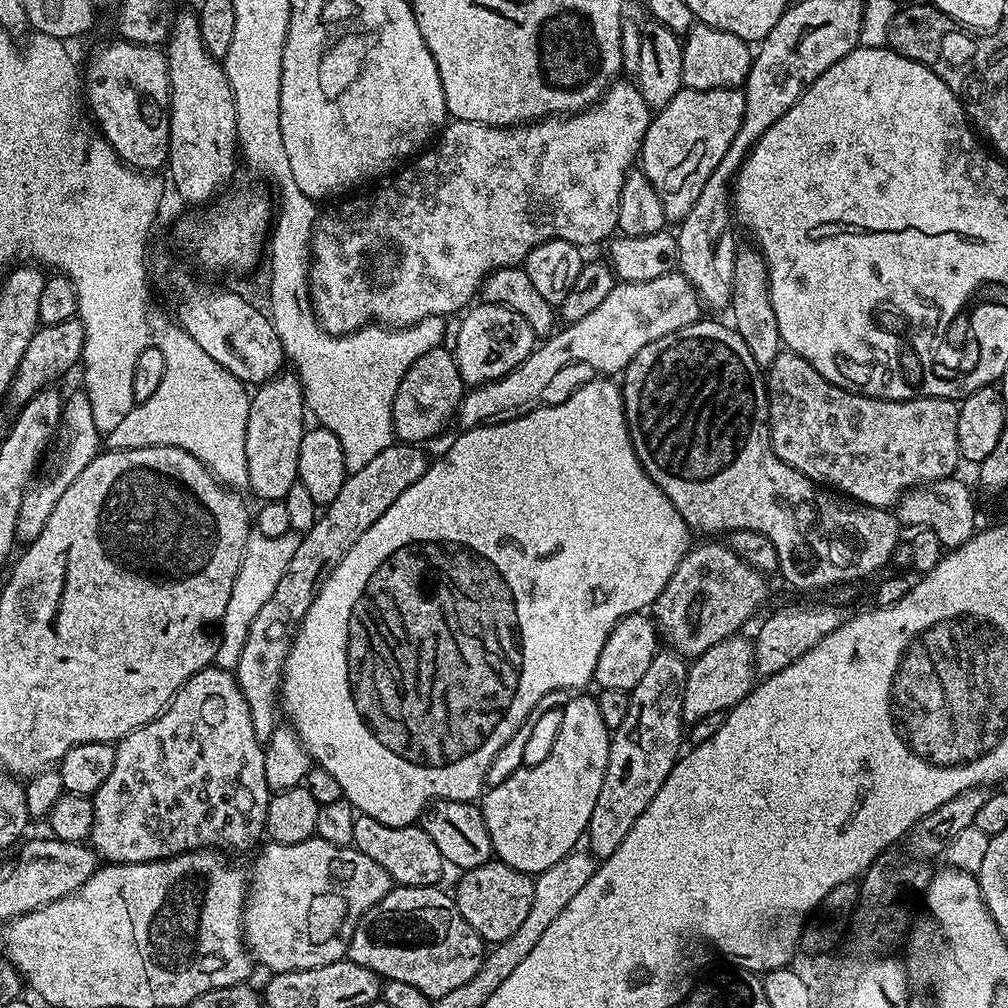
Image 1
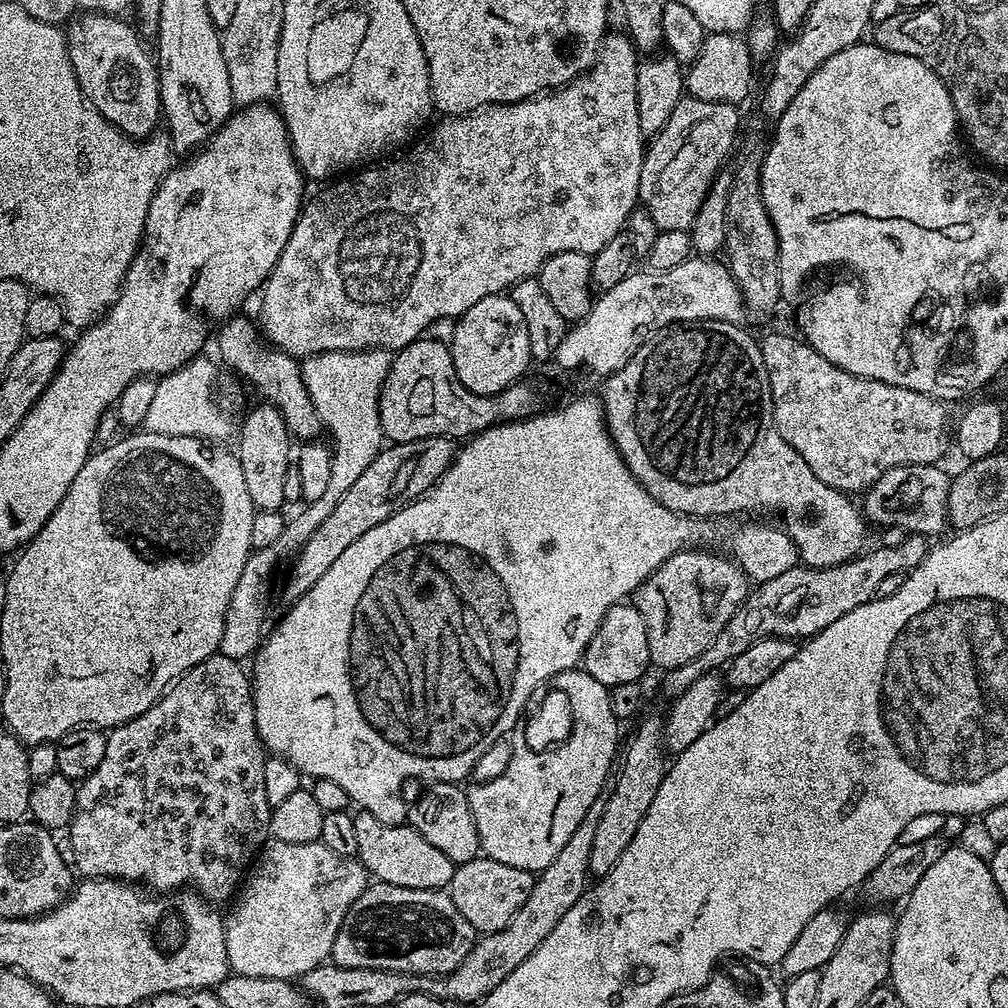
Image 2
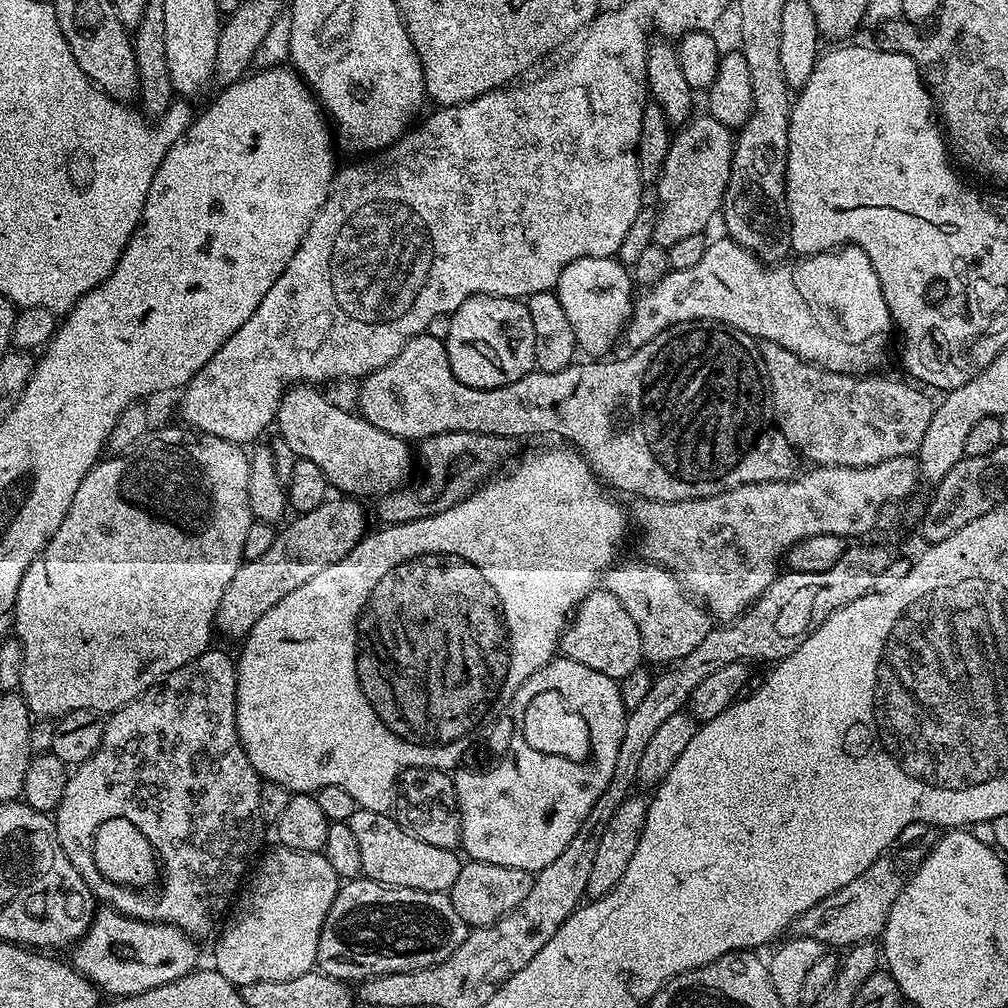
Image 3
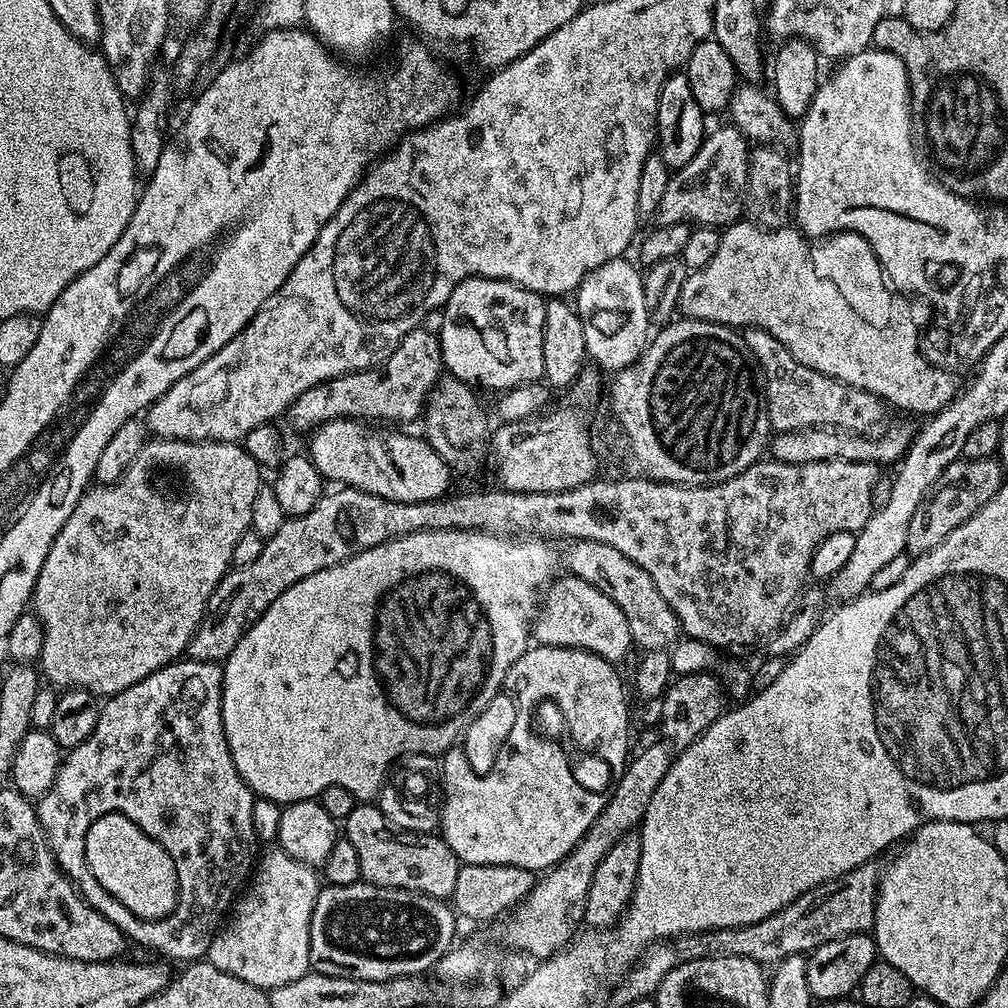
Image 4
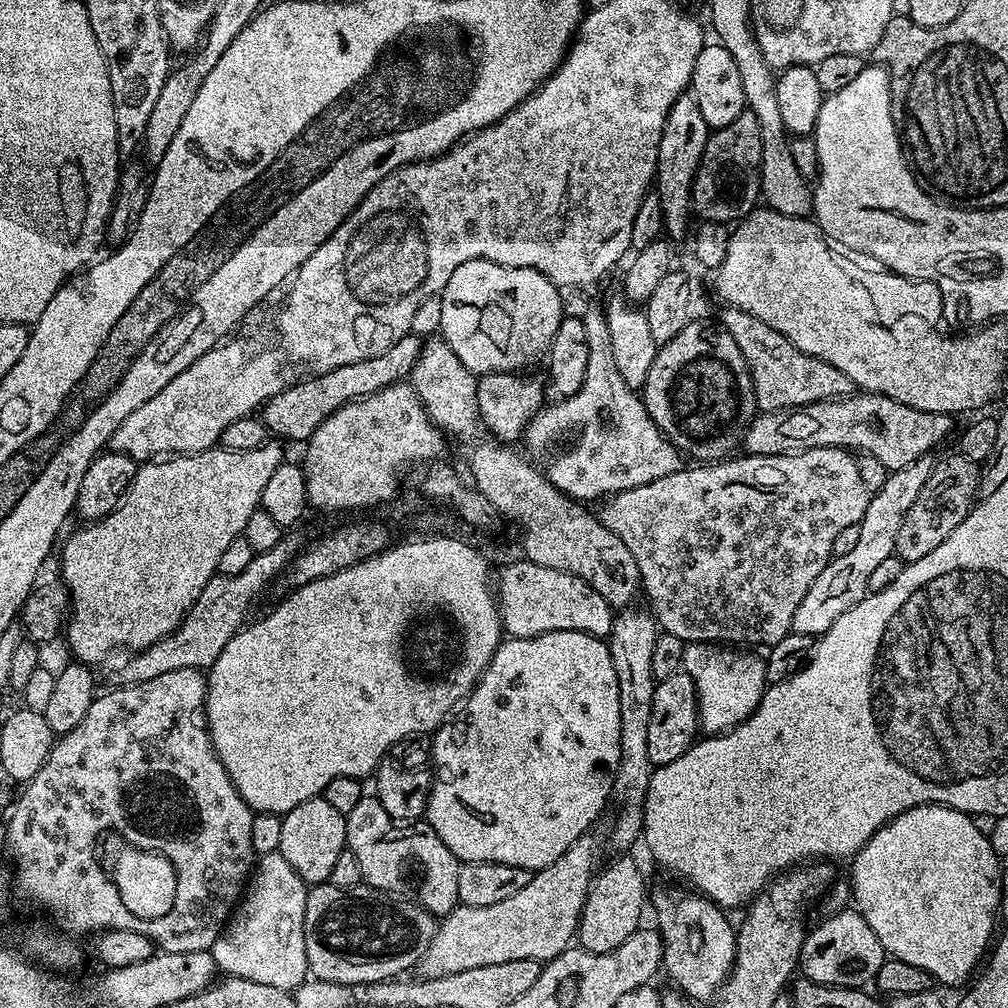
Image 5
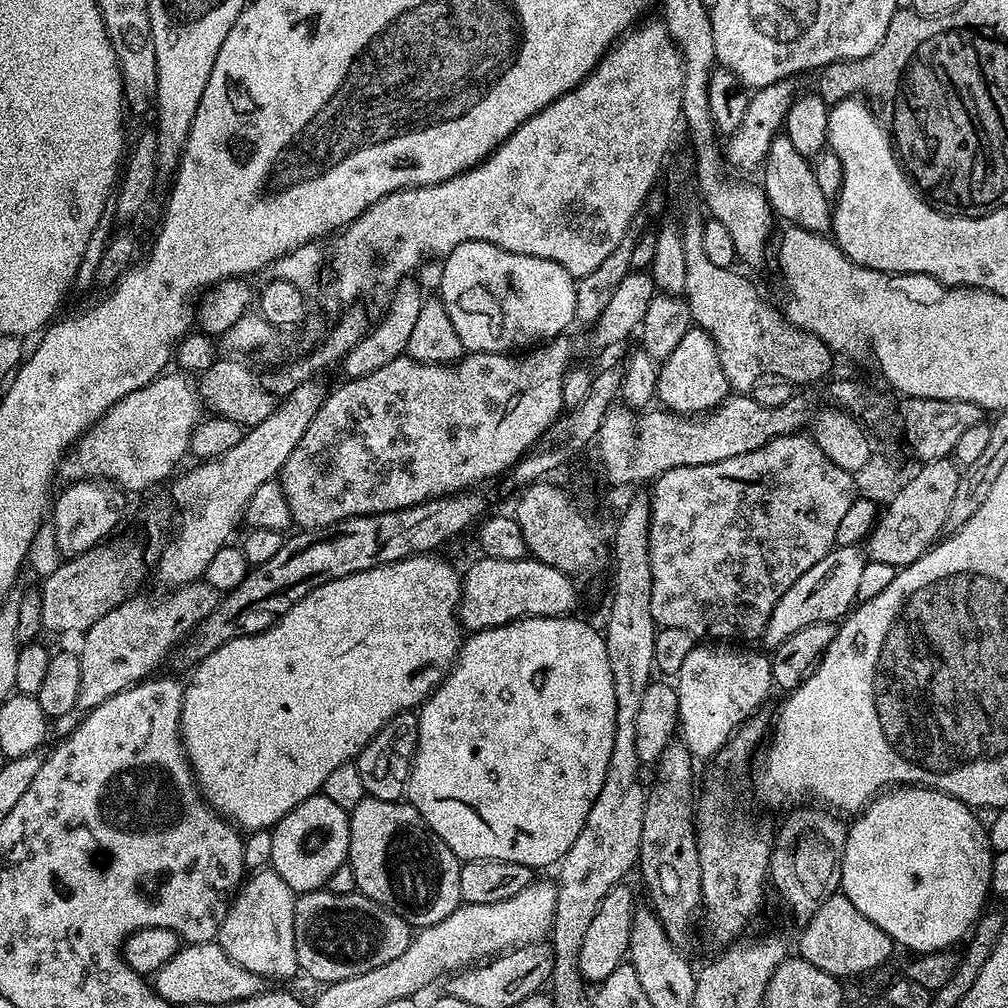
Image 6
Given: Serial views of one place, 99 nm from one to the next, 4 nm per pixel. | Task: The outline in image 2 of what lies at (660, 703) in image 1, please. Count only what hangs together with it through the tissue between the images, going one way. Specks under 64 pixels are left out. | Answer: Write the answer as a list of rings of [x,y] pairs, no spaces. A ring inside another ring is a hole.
[[[658,715],[643,720],[635,725],[636,733],[633,734],[628,749],[627,744],[623,749],[614,783],[608,792],[606,810],[602,810],[602,819],[598,822],[597,833],[594,834],[594,847],[590,850],[588,871],[596,878],[610,874],[610,870],[614,870],[618,858],[622,858],[623,852],[626,851],[626,846],[630,846],[630,838],[638,834],[638,826],[642,826],[642,818],[646,818],[646,810],[650,810],[650,802],[654,802],[654,794],[658,794],[658,786],[666,771],[666,749],[661,717]]]

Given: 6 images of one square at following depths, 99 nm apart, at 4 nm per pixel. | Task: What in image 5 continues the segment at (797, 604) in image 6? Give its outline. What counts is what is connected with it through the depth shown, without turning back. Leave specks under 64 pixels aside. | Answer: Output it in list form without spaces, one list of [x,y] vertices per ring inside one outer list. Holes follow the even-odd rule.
[[[926,455],[910,462],[910,466],[902,466],[902,470],[889,472],[882,488],[869,495],[866,514],[859,523],[858,542],[854,550],[850,550],[850,554],[833,555],[818,578],[814,578],[810,590],[806,590],[806,596],[802,602],[798,602],[792,618],[792,632],[819,638],[830,630],[830,626],[834,626],[834,622],[846,609],[852,608],[869,595],[870,574],[885,558],[894,555],[898,526],[902,526],[906,510],[914,506],[914,498],[918,498],[922,486],[926,486],[926,478],[930,478],[933,463],[933,457]]]

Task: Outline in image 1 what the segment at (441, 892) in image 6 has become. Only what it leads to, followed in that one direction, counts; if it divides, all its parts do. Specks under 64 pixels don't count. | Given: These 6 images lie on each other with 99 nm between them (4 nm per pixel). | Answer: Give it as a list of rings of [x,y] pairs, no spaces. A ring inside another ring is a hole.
[[[357,815],[352,844],[359,852],[366,854],[366,858],[378,862],[378,866],[390,874],[392,881],[405,888],[430,888],[439,885],[439,880],[444,876],[446,861],[442,850],[434,846],[434,838],[430,838],[423,827],[386,826],[378,822],[378,818]]]

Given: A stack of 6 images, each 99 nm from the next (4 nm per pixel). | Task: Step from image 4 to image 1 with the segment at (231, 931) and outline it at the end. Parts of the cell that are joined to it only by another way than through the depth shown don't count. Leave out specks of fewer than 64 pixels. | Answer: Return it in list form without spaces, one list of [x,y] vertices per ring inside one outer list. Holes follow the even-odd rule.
[[[313,838],[293,844],[268,842],[256,854],[256,861],[253,862],[252,868],[250,867],[248,895],[244,901],[244,942],[248,946],[249,953],[254,957],[255,963],[257,965],[265,964],[269,968],[267,971],[272,974],[293,972],[294,970],[310,970],[314,966],[326,966],[330,962],[345,959],[352,941],[352,931],[355,930],[358,921],[364,917],[366,910],[370,910],[379,900],[386,898],[386,894],[392,891],[394,887],[394,881],[390,878],[390,874],[386,874],[386,870],[382,870],[382,866],[378,866],[378,862],[366,858],[366,854],[362,854],[354,846],[343,848],[342,846],[334,846],[334,842]]]

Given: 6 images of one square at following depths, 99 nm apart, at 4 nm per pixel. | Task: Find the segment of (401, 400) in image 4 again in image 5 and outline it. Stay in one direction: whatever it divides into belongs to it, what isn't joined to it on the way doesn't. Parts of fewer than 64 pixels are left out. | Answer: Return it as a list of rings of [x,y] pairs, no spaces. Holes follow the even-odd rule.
[[[409,334],[386,354],[378,354],[378,358],[366,358],[362,362],[350,362],[350,366],[338,366],[338,370],[330,370],[321,376],[310,376],[297,379],[286,390],[282,390],[274,398],[270,398],[262,409],[262,419],[271,435],[289,436],[292,440],[307,442],[314,434],[316,427],[334,410],[352,400],[361,400],[364,396],[374,394],[391,384],[399,384],[411,373],[414,362],[420,353],[421,337]]]

